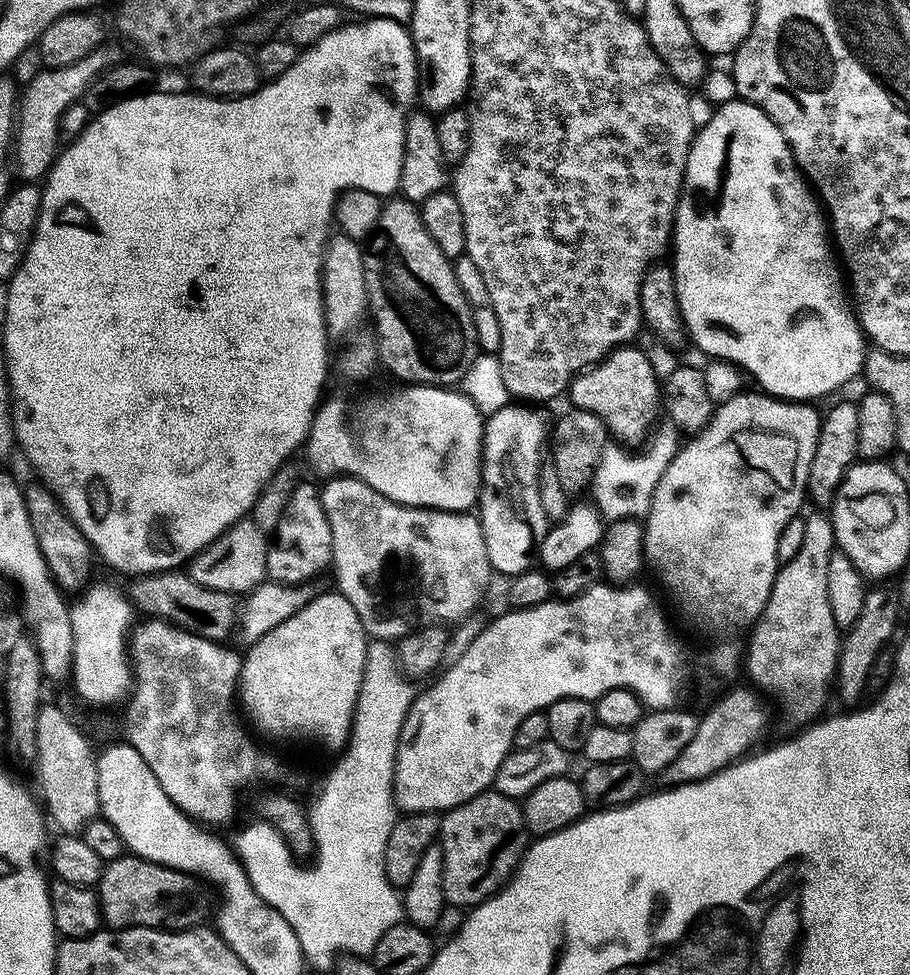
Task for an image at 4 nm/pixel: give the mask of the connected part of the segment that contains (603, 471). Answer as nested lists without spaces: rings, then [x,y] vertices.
[[[660,426],[655,429],[650,443],[643,450],[633,450],[631,447],[609,442],[602,454],[602,462],[598,462],[596,477],[590,485],[590,492],[595,496],[593,497],[595,506],[605,521],[647,517],[660,475],[676,457],[678,451],[676,439],[678,433],[675,428]]]

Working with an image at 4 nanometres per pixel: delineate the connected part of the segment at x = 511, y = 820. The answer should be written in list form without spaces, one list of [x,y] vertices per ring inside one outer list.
[[[489,790],[440,816],[438,843],[442,850],[444,899],[451,907],[471,910],[512,879],[530,843],[530,833],[524,824],[523,807],[513,797]]]

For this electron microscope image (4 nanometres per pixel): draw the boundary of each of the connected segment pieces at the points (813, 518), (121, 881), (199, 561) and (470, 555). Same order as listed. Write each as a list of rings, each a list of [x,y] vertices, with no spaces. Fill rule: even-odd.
[[[812,511],[816,512],[803,517],[802,546],[777,571],[770,598],[748,640],[751,683],[765,697],[773,696],[781,714],[790,723],[800,724],[796,726],[807,726],[821,715],[819,712],[828,700],[828,688],[830,692],[834,684],[842,643],[842,632],[836,627],[828,597],[827,566],[836,548],[836,535],[831,519],[820,513],[823,511]]]
[[[133,854],[119,856],[116,860],[109,860],[104,865],[104,872],[100,875],[98,895],[100,897],[100,913],[104,916],[104,924],[109,929],[118,928],[162,928],[170,932],[185,932],[205,923],[204,896],[200,893],[201,881],[196,876],[167,868],[152,861]]]
[[[245,518],[231,524],[221,536],[211,540],[203,550],[191,557],[190,580],[200,584],[201,589],[209,588],[229,594],[251,593],[256,585],[265,583],[269,543],[269,537],[252,519]]]
[[[337,475],[327,481],[328,485],[320,488],[320,497],[326,510],[326,518],[330,522],[330,538],[332,539],[332,563],[331,571],[336,571],[335,587],[354,606],[354,610],[360,615],[360,621],[365,633],[369,637],[380,642],[396,642],[408,636],[413,630],[421,625],[431,625],[433,622],[447,622],[453,620],[459,622],[467,616],[475,613],[478,606],[476,603],[484,596],[484,587],[488,584],[488,576],[493,575],[493,570],[488,565],[486,558],[486,542],[482,538],[482,526],[479,519],[471,511],[467,512],[444,512],[441,508],[412,508],[406,504],[386,498],[378,490],[374,490],[366,481],[354,476]]]

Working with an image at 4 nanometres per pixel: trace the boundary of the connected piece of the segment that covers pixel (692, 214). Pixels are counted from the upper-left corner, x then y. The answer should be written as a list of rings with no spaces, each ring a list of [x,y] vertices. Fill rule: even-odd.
[[[737,98],[721,103],[715,110],[717,112],[705,122],[704,129],[695,133],[692,146],[688,150],[684,185],[680,191],[680,201],[672,227],[670,267],[676,284],[677,304],[687,329],[687,339],[692,344],[696,343],[697,350],[705,352],[708,355],[706,357],[736,364],[749,377],[752,375],[767,395],[776,396],[780,400],[816,402],[819,396],[828,396],[831,392],[838,391],[843,384],[850,383],[855,376],[859,377],[866,355],[866,337],[859,320],[856,319],[849,293],[846,291],[841,265],[830,243],[830,232],[826,227],[821,201],[814,195],[804,173],[796,167],[796,159],[792,157],[786,138],[782,138],[782,130],[774,126],[774,122],[762,109]]]

